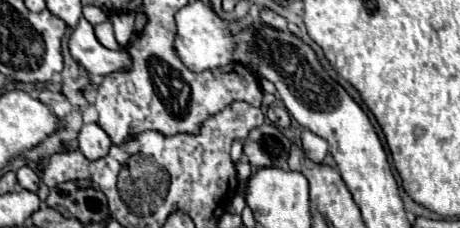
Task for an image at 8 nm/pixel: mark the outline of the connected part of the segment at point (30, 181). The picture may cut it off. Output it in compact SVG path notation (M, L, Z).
M27 165L17 171L17 179L19 179L21 187L25 187L25 189L31 189L31 191L39 189L39 175L31 167L27 167Z

